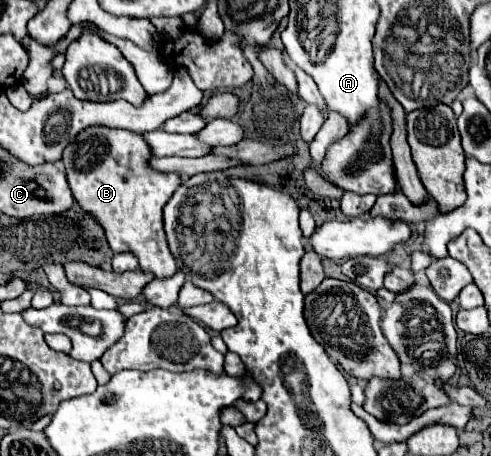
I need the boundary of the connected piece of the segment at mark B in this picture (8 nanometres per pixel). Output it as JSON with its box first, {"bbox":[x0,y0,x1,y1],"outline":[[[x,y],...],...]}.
{"bbox":[63,127,181,279],"outline":[[[89,127],[81,131],[63,151],[73,197],[83,211],[91,213],[103,225],[111,249],[115,253],[133,251],[141,271],[153,273],[155,279],[167,279],[177,273],[177,265],[167,247],[161,211],[181,185],[181,177],[177,173],[153,171],[147,165],[149,157],[151,151],[141,135],[107,127]]]}

